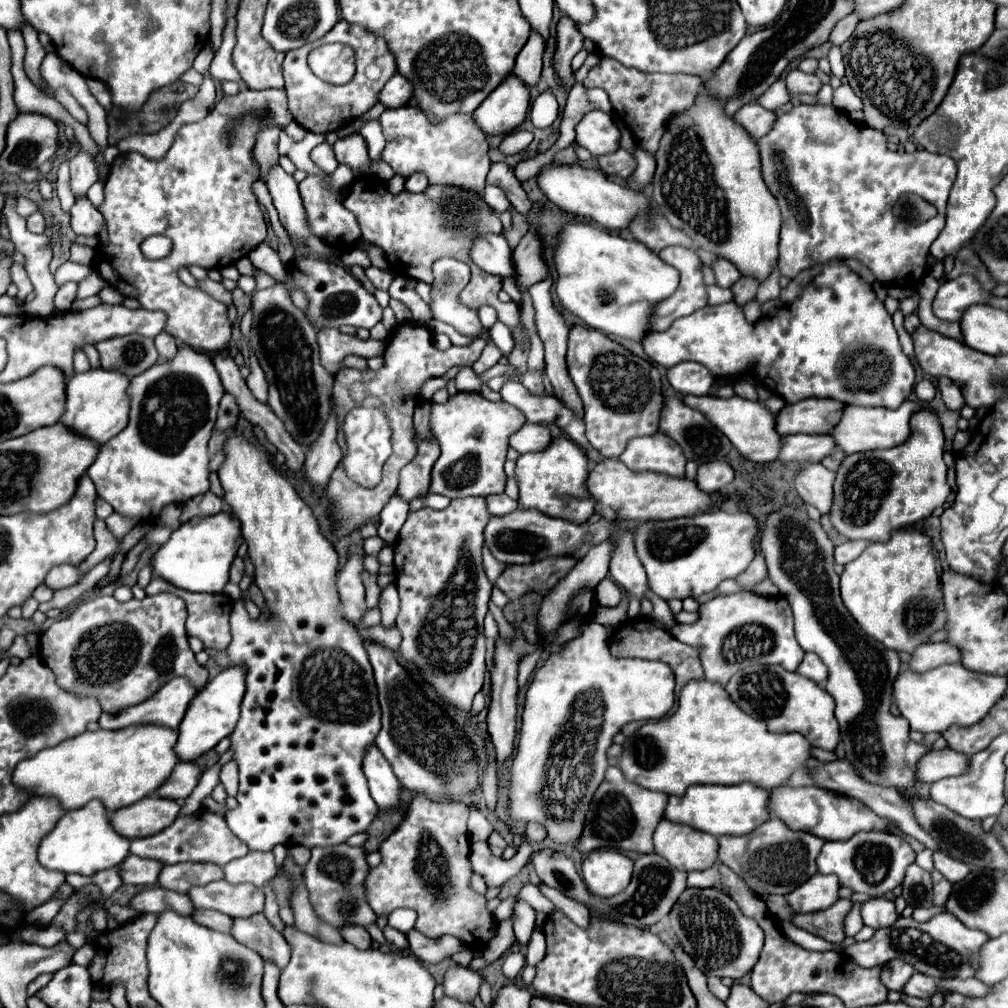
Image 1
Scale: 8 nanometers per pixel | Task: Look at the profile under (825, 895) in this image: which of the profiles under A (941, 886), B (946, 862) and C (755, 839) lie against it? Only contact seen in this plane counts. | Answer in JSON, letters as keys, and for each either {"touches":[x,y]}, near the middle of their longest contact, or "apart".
{"A":"apart","B":"apart","C":{"touches":[801,883]}}

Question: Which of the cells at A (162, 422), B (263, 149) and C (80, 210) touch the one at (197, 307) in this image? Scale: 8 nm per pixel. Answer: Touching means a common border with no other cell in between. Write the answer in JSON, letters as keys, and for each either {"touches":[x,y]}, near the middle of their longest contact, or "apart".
{"A":{"touches":[195,348]},"B":{"touches":[263,129]},"C":{"touches":[103,216]}}

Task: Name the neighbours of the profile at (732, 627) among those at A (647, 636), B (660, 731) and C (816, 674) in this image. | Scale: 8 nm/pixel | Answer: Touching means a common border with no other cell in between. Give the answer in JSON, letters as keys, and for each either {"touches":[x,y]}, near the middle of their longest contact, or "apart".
{"A":{"touches":[691,646]},"B":{"touches":[714,682]},"C":{"touches":[800,662]}}

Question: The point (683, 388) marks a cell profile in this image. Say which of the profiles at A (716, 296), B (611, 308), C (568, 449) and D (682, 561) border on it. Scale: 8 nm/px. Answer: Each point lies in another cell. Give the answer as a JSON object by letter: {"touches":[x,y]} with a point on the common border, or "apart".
{"A":"apart","B":"apart","C":"apart","D":"apart"}

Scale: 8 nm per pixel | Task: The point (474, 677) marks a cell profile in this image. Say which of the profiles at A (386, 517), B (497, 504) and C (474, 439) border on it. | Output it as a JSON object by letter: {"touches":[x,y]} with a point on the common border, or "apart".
{"A":{"touches":[401,528]},"B":{"touches":[487,507]},"C":{"touches":[469,496]}}

